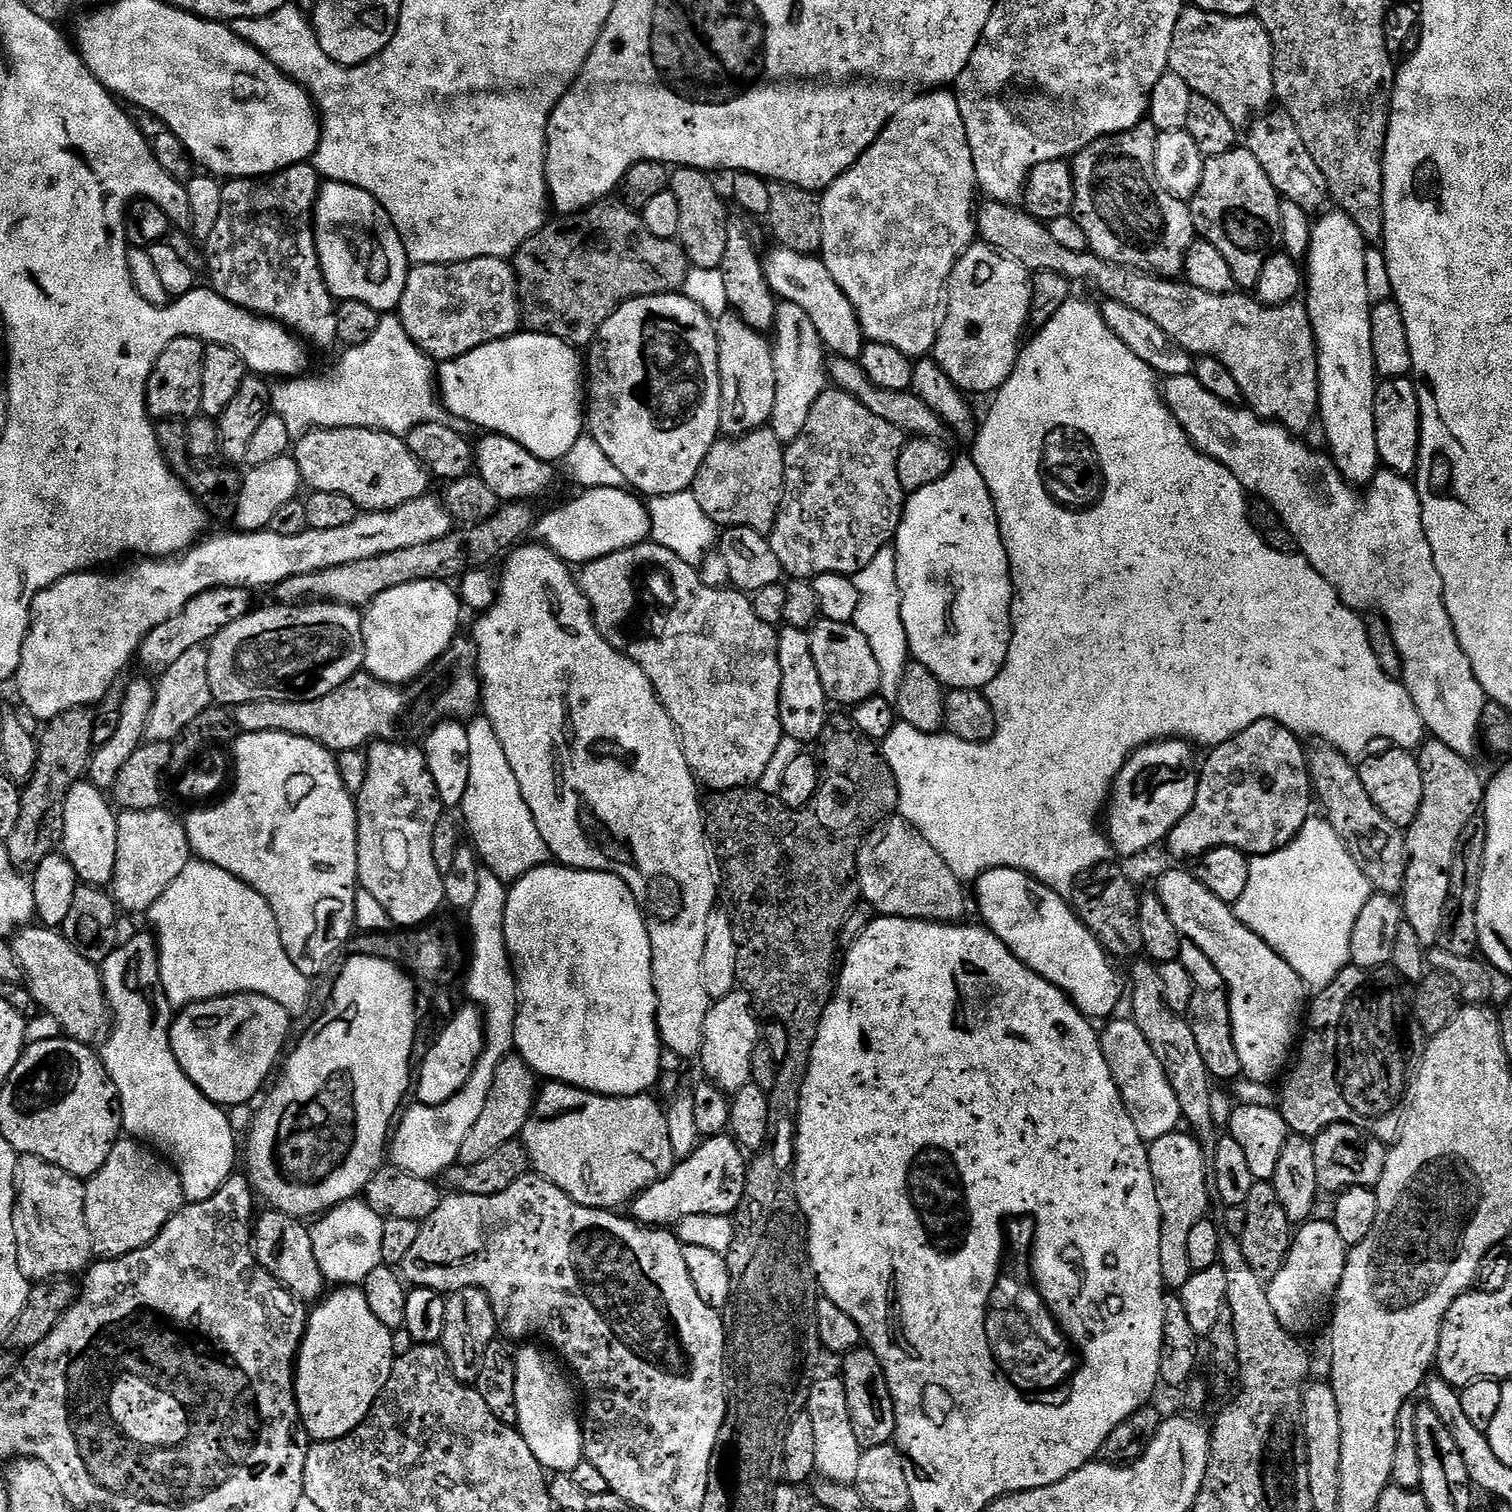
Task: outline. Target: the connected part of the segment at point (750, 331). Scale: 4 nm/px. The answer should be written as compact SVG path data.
M727 314L715 321L718 342L718 374L720 375L720 431L725 437L745 436L765 427L771 421L774 410L774 358L769 339L756 332L741 316Z

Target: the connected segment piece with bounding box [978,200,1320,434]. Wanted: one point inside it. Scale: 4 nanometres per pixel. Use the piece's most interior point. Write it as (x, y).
(1271, 350)

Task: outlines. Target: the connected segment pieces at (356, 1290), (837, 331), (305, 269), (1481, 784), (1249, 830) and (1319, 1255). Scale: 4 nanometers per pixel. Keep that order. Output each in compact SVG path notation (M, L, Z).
M360 1286L337 1287L313 1308L295 1366L296 1401L300 1423L313 1441L337 1440L351 1434L383 1394L392 1373L393 1329L374 1318Z
M776 246L773 249L762 260L766 282L772 293L781 301L802 306L802 310L810 314L814 330L818 330L825 349L833 357L859 361L860 352L866 343L864 331L860 329L854 306L850 306L850 300L842 294L842 288L834 282L834 278L830 278L830 270L826 270L823 259L816 254L803 256L789 248Z
M311 162L295 164L273 176L228 180L222 187L222 211L218 213L218 223L206 241L206 276L212 279L211 291L217 292L225 304L276 320L309 345L328 348L337 343L338 322L337 301L324 281L316 249L316 229L312 226L321 183L321 174Z
M1427 739L1416 757L1422 772L1423 798L1417 818L1405 831L1408 862L1400 901L1405 923L1414 930L1424 949L1430 950L1439 943L1453 859L1462 830L1479 813L1486 784L1467 757L1455 753L1441 740Z
M1273 720L1254 722L1254 726L1246 726L1234 738L1222 742L1217 748L1207 753L1208 761L1203 761L1198 775L1198 794L1190 814L1170 830L1166 841L1166 849L1172 856L1180 860L1195 861L1215 848L1236 848L1239 852L1247 852L1249 857L1269 856L1280 848L1285 848L1302 826L1313 815L1314 789L1312 778L1308 774L1309 753L1304 752L1301 737L1294 735L1286 726Z
M1313 1218L1295 1231L1282 1270L1266 1286L1270 1306L1286 1331L1302 1336L1315 1326L1340 1287L1347 1253L1348 1245L1339 1237L1337 1228L1329 1219Z

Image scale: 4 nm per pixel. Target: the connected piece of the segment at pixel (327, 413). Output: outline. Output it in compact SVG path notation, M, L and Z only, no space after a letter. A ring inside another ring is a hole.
M381 315L380 321L378 322L378 330L371 336L370 342L362 342L362 346L344 348L342 354L344 354L344 357L341 358L340 365L337 366L336 373L334 373L333 376L324 376L321 380L308 380L309 378L284 378L277 383L280 385L275 385L275 387L272 388L271 411L278 418L282 418L282 422L286 422L286 430L290 430L290 434L294 438L304 436L306 433L312 431L313 428L369 428L370 430L389 432L395 436L404 438L418 426L422 426L423 424L439 424L445 419L446 409L438 395L437 369L434 367L433 361L428 355L410 338L410 334L406 334L406 330L402 326L399 315Z

